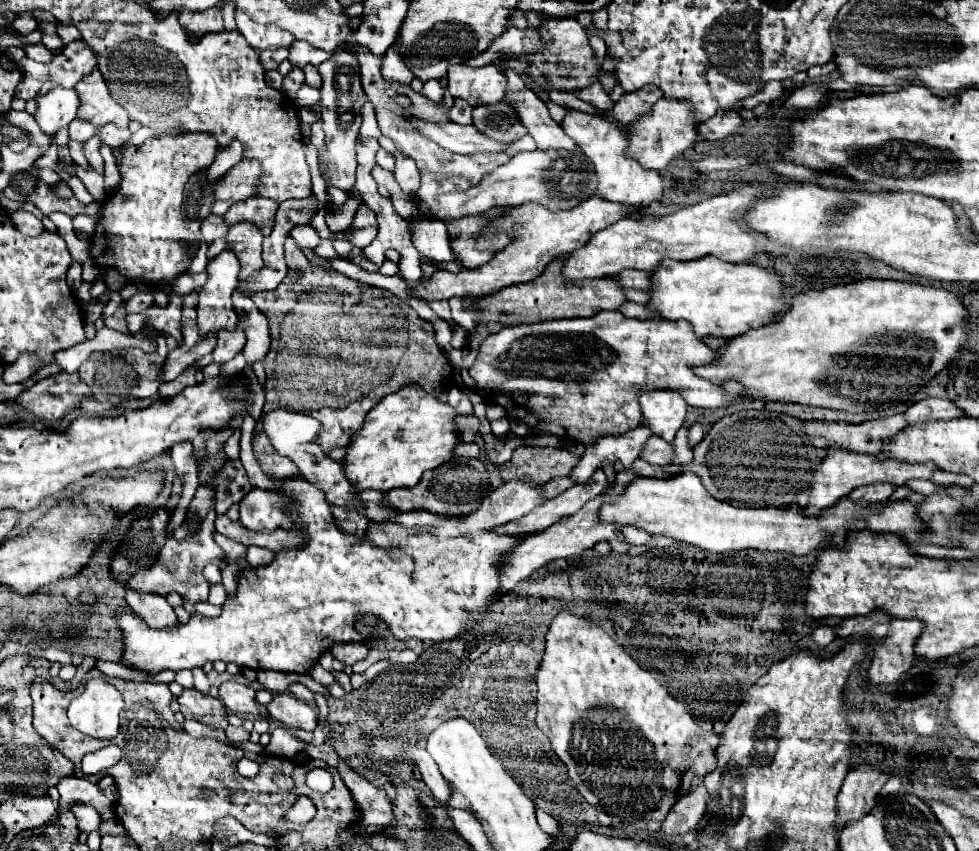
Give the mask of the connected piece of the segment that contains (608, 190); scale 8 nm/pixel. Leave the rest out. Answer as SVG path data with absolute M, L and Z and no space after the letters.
M565 105L565 117L561 121L561 127L593 163L593 171L597 175L597 193L603 199L639 207L647 207L651 201L661 199L663 193L661 173L649 171L641 167L637 161L631 161L631 157L625 157L625 149L629 147L629 135L627 131L619 129L617 123L605 119L603 115L589 115Z

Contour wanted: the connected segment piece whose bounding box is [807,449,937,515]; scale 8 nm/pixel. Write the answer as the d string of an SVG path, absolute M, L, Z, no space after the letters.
M831 449L825 457L825 461L815 469L815 477L811 481L811 501L807 505L807 513L819 515L823 509L837 503L841 497L849 495L855 487L871 485L877 481L887 481L893 485L905 485L911 479L931 479L931 475L937 471L933 463L905 463L897 459L879 459L877 455L867 453L849 453L843 449Z

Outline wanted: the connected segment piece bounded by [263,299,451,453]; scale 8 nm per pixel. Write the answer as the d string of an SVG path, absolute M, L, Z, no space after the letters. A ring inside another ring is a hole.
M299 299L297 305L305 307L287 313L279 323L273 323L273 319L269 321L273 337L271 349L265 355L267 401L263 413L289 409L315 417L323 425L319 443L327 453L335 447L349 447L353 433L361 429L369 409L373 409L373 405L377 405L387 393L393 393L411 381L433 391L439 389L451 373L445 353L435 345L433 329L407 319L399 307L395 307L395 313L387 313L387 307L351 305L347 313L341 311L337 315L329 313L327 305L331 303ZM353 307L359 315L367 317L353 317Z

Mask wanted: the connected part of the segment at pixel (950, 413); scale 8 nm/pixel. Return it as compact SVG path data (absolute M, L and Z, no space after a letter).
M923 399L917 401L915 405L905 411L905 417L909 423L915 421L947 421L947 419L957 419L963 417L963 409L959 409L953 401L949 399Z

